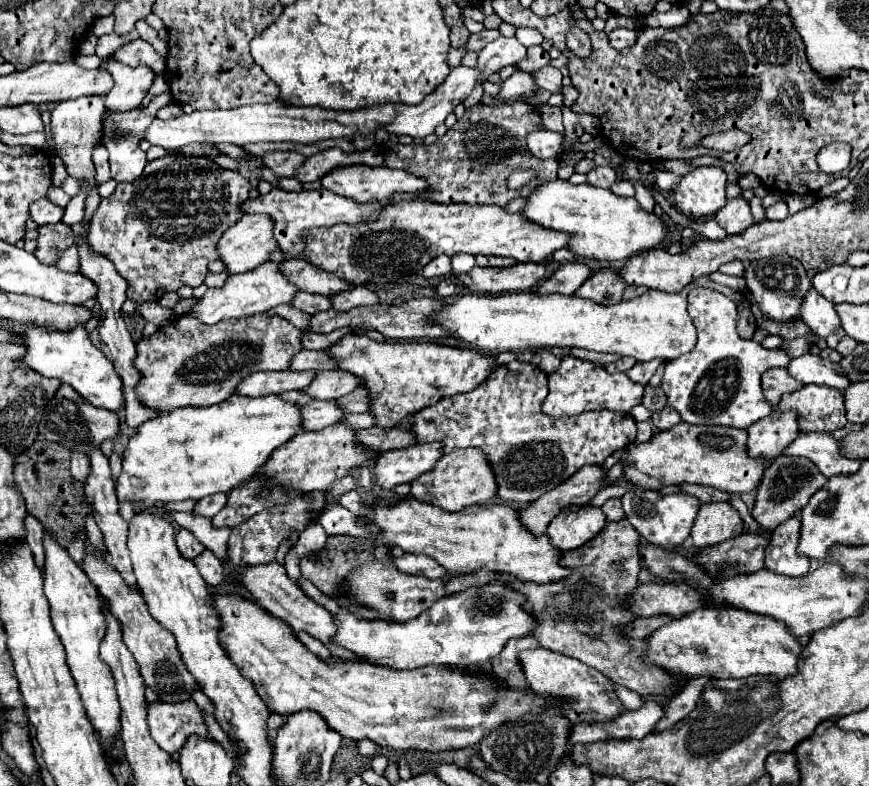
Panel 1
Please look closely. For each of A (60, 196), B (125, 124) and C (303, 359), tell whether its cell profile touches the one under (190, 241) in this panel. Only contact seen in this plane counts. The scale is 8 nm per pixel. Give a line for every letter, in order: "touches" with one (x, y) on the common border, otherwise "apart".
A: apart
B: touches (137, 178)
C: apart

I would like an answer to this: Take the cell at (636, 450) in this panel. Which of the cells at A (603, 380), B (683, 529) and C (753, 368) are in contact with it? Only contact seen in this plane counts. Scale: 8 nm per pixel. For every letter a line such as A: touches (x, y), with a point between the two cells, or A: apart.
A: apart
B: touches (644, 488)
C: touches (714, 424)

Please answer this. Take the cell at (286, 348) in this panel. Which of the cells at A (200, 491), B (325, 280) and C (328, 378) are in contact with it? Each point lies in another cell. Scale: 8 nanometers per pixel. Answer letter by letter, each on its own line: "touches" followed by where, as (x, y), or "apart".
A: touches (202, 407)
B: apart
C: apart

